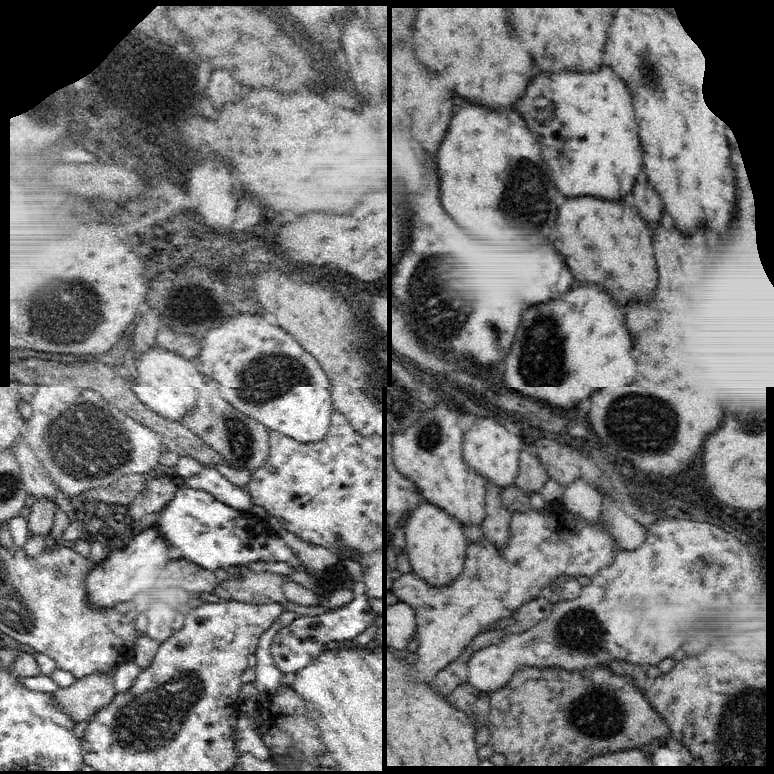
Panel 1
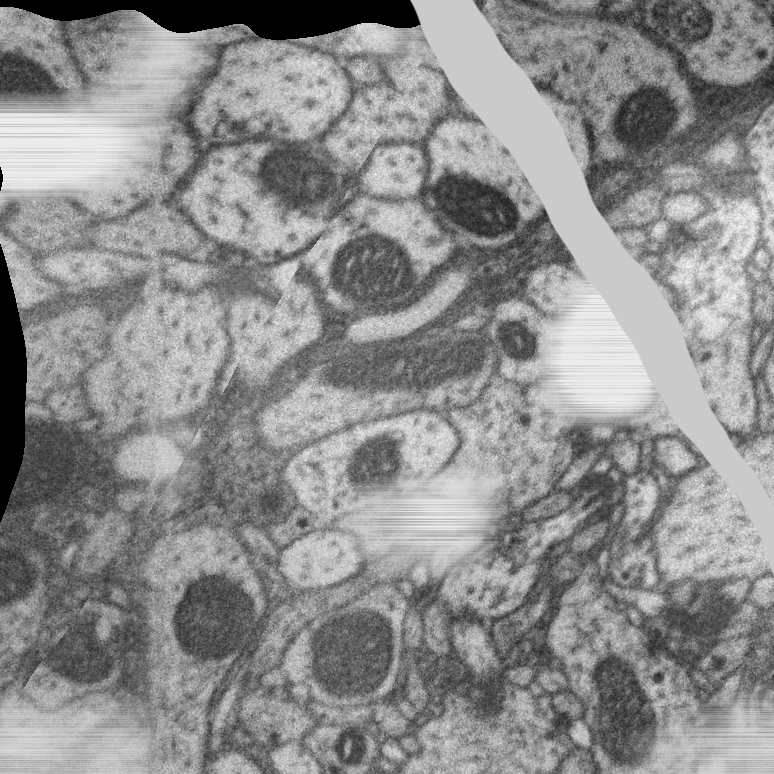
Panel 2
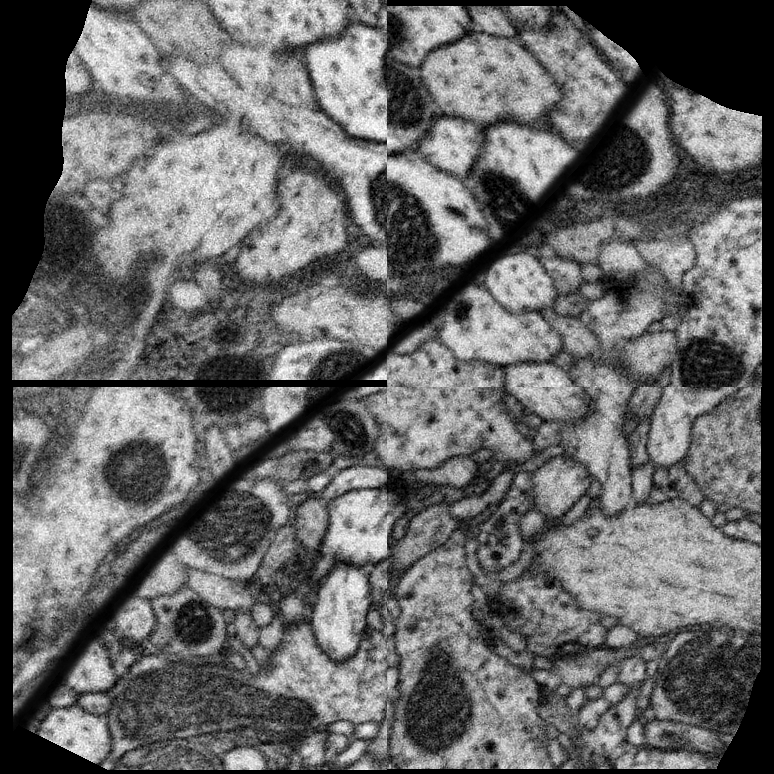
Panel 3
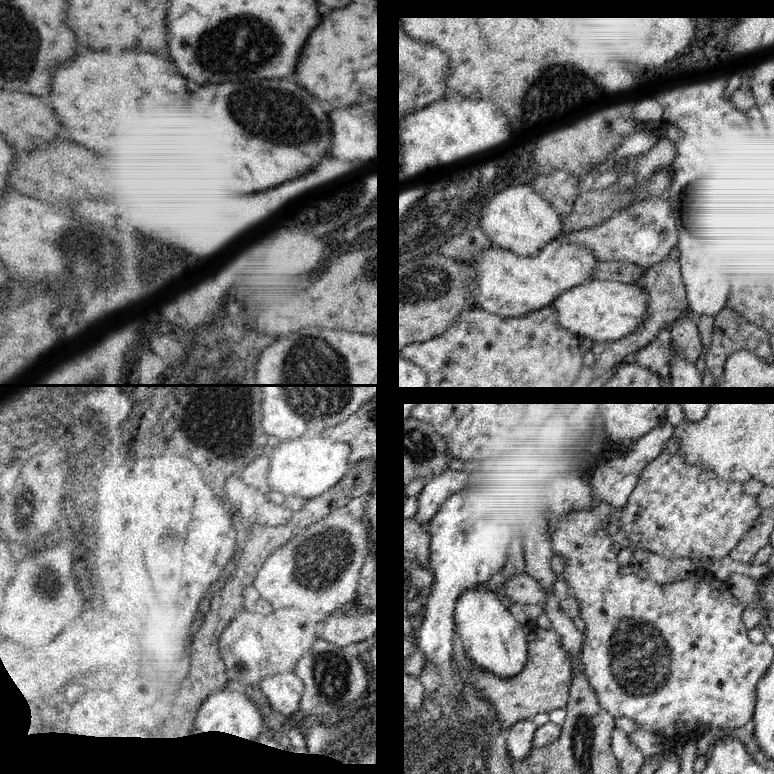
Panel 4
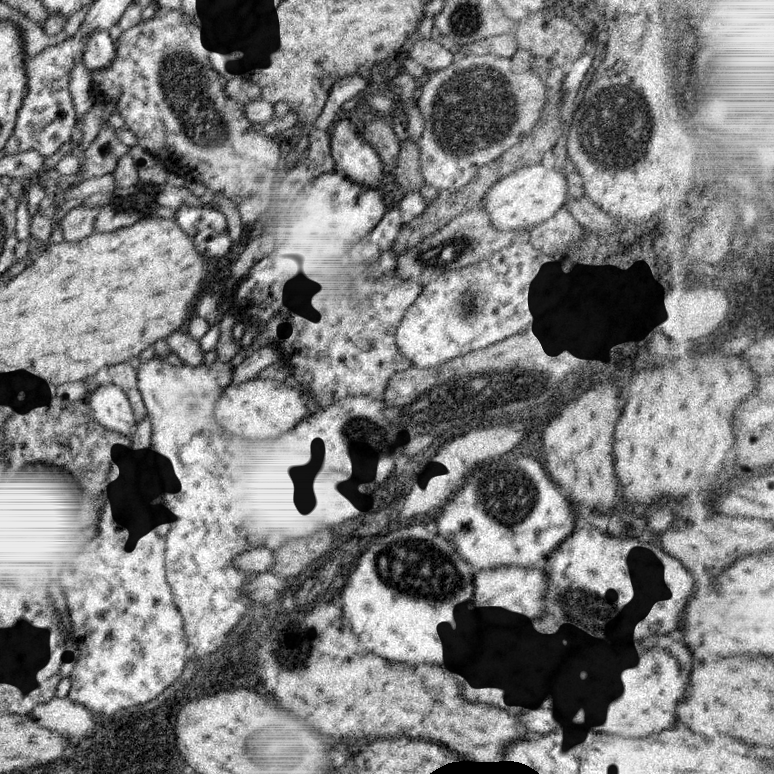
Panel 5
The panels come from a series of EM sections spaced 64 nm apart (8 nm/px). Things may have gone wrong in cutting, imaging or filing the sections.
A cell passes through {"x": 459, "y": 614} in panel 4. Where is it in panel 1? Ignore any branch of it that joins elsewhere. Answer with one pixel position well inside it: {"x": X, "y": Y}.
{"x": 135, "y": 568}

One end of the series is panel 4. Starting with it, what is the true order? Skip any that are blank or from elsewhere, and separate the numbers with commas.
4, 3, 1, 2, 5

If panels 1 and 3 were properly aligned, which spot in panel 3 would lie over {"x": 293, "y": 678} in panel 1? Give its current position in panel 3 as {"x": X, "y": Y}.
{"x": 518, "y": 578}

